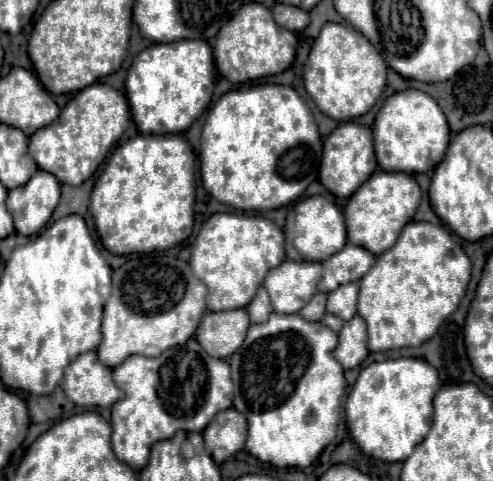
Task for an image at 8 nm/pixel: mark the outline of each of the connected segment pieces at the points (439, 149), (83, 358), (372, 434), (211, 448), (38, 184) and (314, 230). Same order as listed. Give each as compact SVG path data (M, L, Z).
M419 89L393 93L385 99L373 123L375 155L381 169L403 173L431 173L449 143L449 125L437 101Z
M81 353L63 373L63 393L81 407L111 407L123 397L115 387L111 369L97 361L97 353Z
M401 357L365 367L345 403L345 419L363 453L381 461L405 461L431 427L433 395L439 389L437 369L425 359Z
M225 409L223 413L217 413L203 431L205 449L213 457L217 465L221 465L225 459L235 455L245 445L245 433L247 433L247 421L243 413L231 409Z
M37 171L25 185L9 191L7 209L11 209L15 231L21 235L37 233L59 203L61 183L51 173Z
M313 195L307 199L301 199L293 205L293 209L287 215L285 223L285 253L287 259L293 261L325 261L331 257L331 253L337 253L347 243L345 235L345 221L341 209L325 199L323 195Z

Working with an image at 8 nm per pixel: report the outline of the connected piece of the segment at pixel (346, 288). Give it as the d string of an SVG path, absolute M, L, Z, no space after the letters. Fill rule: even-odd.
M357 283L339 285L335 291L331 291L327 295L327 313L333 313L333 315L341 317L343 321L349 321L357 311L357 307L355 307L357 291L359 291Z

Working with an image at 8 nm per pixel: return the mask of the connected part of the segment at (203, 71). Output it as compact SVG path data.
M181 39L143 49L129 67L125 95L139 133L181 133L211 103L215 79L213 53L207 41Z

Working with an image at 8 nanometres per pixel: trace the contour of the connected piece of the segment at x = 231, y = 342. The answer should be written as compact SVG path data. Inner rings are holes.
M245 309L205 313L195 333L195 339L211 357L225 359L233 355L239 349L239 345L243 345L247 329L249 315Z

